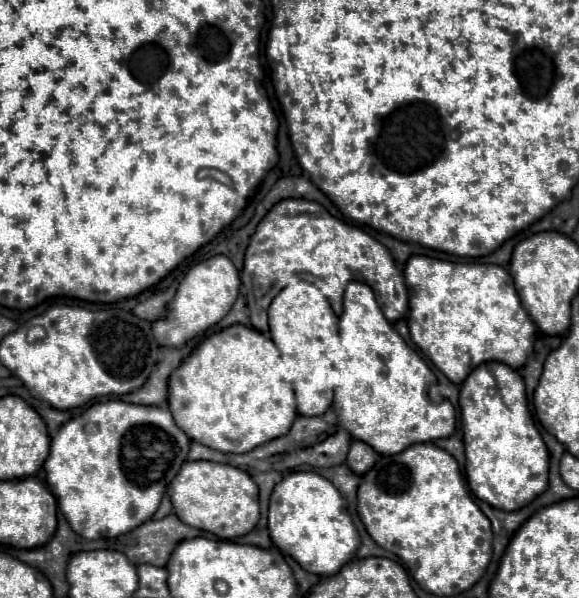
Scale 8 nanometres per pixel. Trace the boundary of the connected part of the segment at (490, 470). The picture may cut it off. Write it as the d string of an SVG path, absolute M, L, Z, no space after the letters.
M501 362L477 366L459 394L469 490L499 510L519 510L547 490L549 450L527 408L523 378Z

